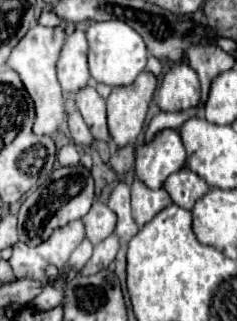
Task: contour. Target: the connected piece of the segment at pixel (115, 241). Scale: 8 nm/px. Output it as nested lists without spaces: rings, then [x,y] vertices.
[[[113,233],[105,241],[101,241],[99,245],[95,245],[93,255],[87,261],[87,265],[83,267],[81,275],[87,277],[87,275],[93,275],[93,273],[99,273],[101,269],[107,269],[113,263],[113,259],[117,255],[117,249],[119,249],[119,237]]]

